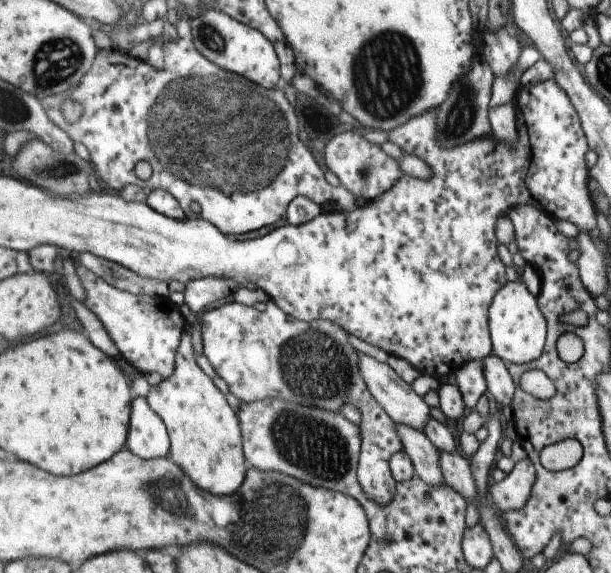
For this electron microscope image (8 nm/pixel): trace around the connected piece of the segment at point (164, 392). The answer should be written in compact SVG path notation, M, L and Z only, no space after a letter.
M187 327L183 339L180 341L179 353L176 358L176 371L168 378L154 386L150 386L147 395L148 402L157 412L157 415L164 419L168 426L168 432L172 440L171 457L178 466L189 473L189 477L203 489L211 491L213 495L228 496L235 494L244 485L247 477L249 463L244 452L243 428L240 424L238 413L229 405L227 397L221 393L221 389L213 383L209 372L204 370L196 360L195 349L191 330Z

